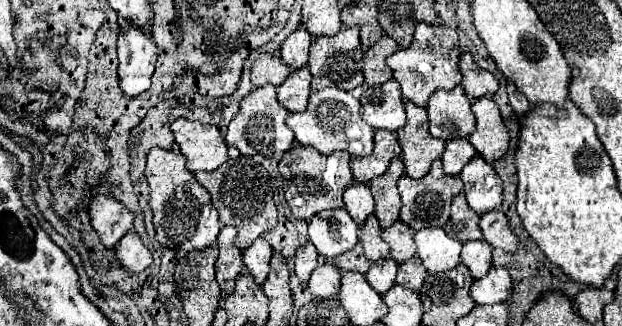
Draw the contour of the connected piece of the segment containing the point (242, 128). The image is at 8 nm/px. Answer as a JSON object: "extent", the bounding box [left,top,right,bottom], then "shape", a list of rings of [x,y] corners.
{"extent":[225,85,295,157],"shape":[[[267,85],[267,87],[259,87],[259,89],[251,91],[247,95],[247,99],[243,99],[239,113],[229,123],[227,133],[225,133],[225,141],[229,147],[239,149],[241,155],[263,153],[267,157],[271,157],[273,153],[285,153],[291,147],[295,137],[291,135],[289,127],[285,125],[287,111],[285,111],[285,107],[279,105],[279,101],[275,97],[277,97],[277,89]]]}

